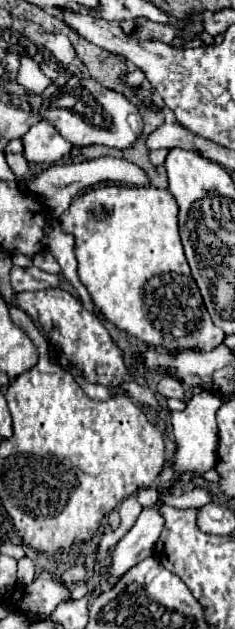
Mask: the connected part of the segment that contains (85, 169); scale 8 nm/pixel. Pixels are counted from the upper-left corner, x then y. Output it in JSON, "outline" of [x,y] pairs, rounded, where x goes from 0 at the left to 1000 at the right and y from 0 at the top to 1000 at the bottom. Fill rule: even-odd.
{"outline":[[[438,248],[438,251],[404,251],[404,254],[362,254],[362,258],[336,258],[336,261],[226,261],[226,264],[174,270],[149,280],[115,293],[115,302],[157,308],[174,324],[200,331],[200,337],[243,347],[294,331],[311,312],[336,302],[379,299],[379,296],[421,293],[421,289],[515,289],[515,293],[549,293],[549,296],[634,296],[643,293],[617,270],[600,270],[583,261],[557,261],[557,258],[523,254],[523,251]]]}

